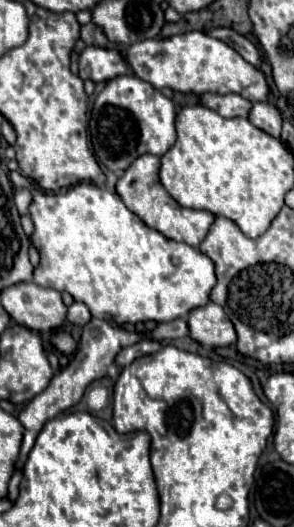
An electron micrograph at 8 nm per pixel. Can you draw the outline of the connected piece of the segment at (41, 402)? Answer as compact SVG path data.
M94 317L88 325L84 325L82 337L80 337L80 349L78 349L78 353L74 355L74 359L70 361L70 365L68 365L64 371L60 371L60 373L50 381L50 385L48 385L38 397L34 397L34 399L28 403L28 407L24 407L24 409L20 411L20 415L18 415L18 419L20 419L20 423L24 425L26 433L24 433L24 441L22 441L20 459L16 461L16 471L22 469L22 465L24 465L26 457L28 457L28 453L30 453L30 449L32 449L34 443L36 443L38 433L40 433L42 427L44 427L44 423L50 421L52 417L60 415L62 411L70 409L72 405L76 405L76 403L82 399L84 389L86 389L94 379L102 379L102 377L106 375L106 369L108 369L110 363L114 363L114 357L116 357L118 349L122 349L122 347L126 347L126 345L134 345L134 343L140 341L140 339L158 339L158 341L164 341L164 339L178 339L178 337L184 337L184 335L188 335L188 325L186 325L184 319L174 319L174 321L168 321L168 323L160 323L150 335L128 333L128 331L122 331L122 329L114 329L108 321L102 321L102 319L96 319L96 317Z

